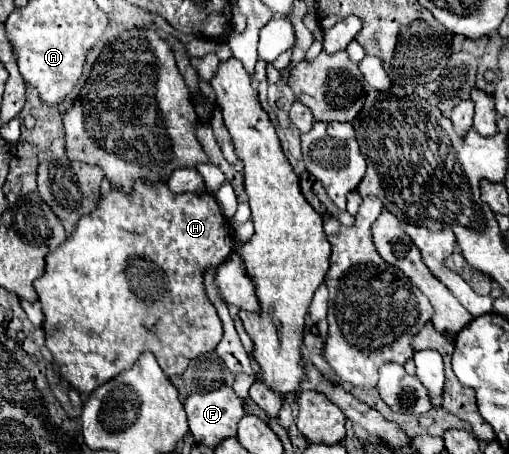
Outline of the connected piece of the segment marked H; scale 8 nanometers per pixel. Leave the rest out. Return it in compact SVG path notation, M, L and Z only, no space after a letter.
M134 180L134 188L130 192L122 192L122 188L112 188L110 192L100 196L98 208L94 212L82 216L82 220L78 220L72 236L66 238L62 242L62 246L58 246L56 250L52 250L46 256L46 274L34 282L34 288L36 288L40 304L42 304L42 312L44 312L46 346L54 356L54 364L58 366L60 376L64 380L68 380L68 384L72 388L76 388L78 392L90 394L98 386L102 386L104 382L108 382L110 378L120 374L122 370L128 370L138 360L138 356L146 350L150 350L156 356L156 360L158 360L160 368L166 372L166 376L182 374L186 370L186 366L190 364L190 358L196 358L200 354L214 350L218 346L218 342L222 340L224 330L222 330L222 322L220 322L220 316L218 316L214 304L206 296L204 272L208 268L220 266L226 260L226 256L232 252L232 246L234 246L232 228L228 228L228 222L218 206L214 194L208 194L208 192L204 192L204 194L174 194L168 190L166 182L146 184L146 180Z

